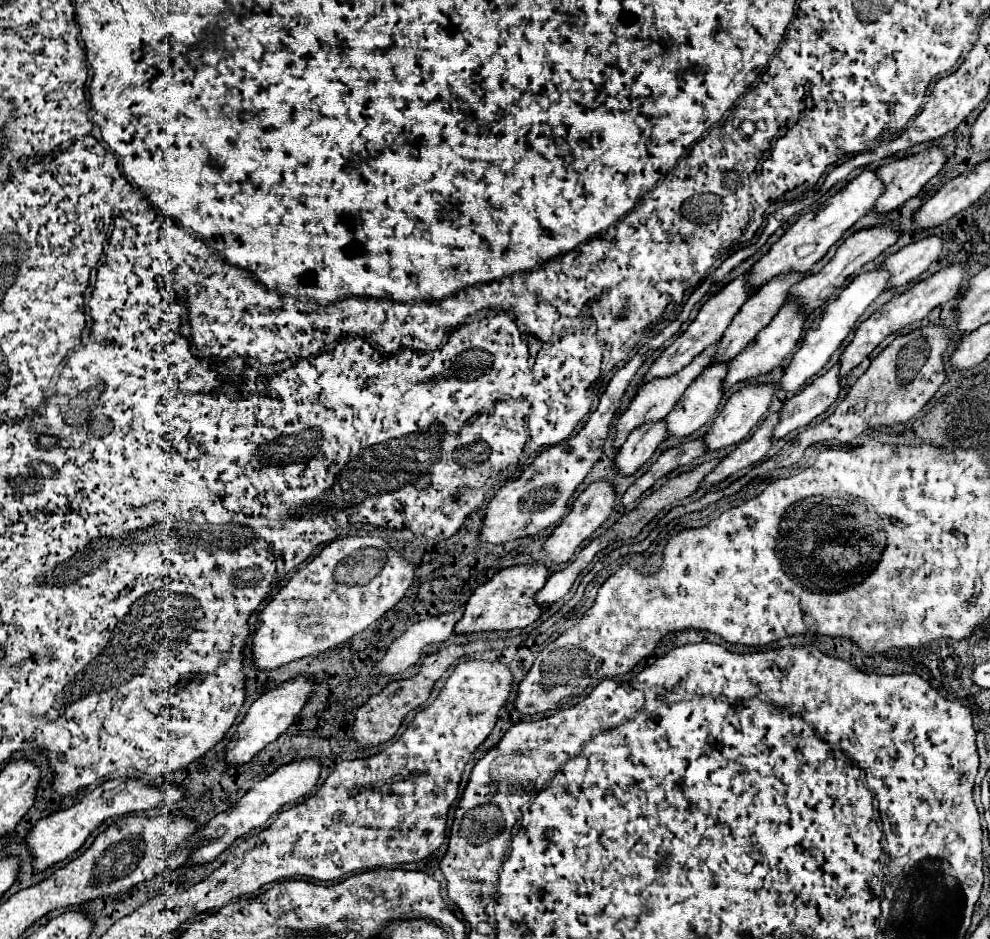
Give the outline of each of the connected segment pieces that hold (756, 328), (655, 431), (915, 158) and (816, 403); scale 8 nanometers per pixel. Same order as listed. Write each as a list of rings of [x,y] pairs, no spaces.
[[[791,271],[791,273],[777,275],[777,277],[771,279],[767,285],[763,285],[763,287],[741,307],[741,311],[735,315],[735,319],[731,321],[731,325],[729,325],[727,331],[723,333],[721,345],[719,345],[719,355],[715,357],[715,361],[731,361],[737,353],[741,353],[741,351],[755,339],[755,335],[773,321],[773,317],[775,317],[775,315],[779,313],[779,309],[783,307],[783,301],[787,299],[789,289],[791,289],[793,285],[797,285],[799,281],[803,281],[803,279],[805,279],[805,273]]]
[[[665,419],[653,421],[653,423],[643,423],[641,427],[633,429],[623,447],[619,449],[615,467],[623,475],[635,473],[645,461],[651,459],[655,453],[657,445],[667,439],[667,423]]]
[[[935,145],[923,153],[907,155],[879,167],[877,171],[879,179],[885,183],[885,193],[879,197],[879,203],[875,203],[873,211],[885,213],[899,209],[907,199],[915,197],[923,185],[941,171],[945,163],[947,155],[943,147]]]
[[[839,363],[833,365],[825,375],[817,377],[811,385],[807,385],[801,393],[791,397],[781,413],[781,423],[775,427],[775,439],[783,439],[791,431],[809,425],[815,417],[825,413],[829,405],[837,399],[839,395]]]

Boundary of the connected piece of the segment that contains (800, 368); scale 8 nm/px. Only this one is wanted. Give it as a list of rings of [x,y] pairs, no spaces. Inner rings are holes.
[[[881,265],[875,271],[867,271],[857,275],[841,293],[835,301],[831,301],[825,311],[823,317],[815,319],[813,325],[809,327],[801,349],[793,355],[791,365],[785,369],[783,377],[781,377],[781,387],[785,391],[797,391],[799,387],[803,387],[813,375],[817,375],[821,371],[821,367],[831,359],[831,355],[837,351],[837,347],[845,341],[845,337],[849,335],[849,331],[853,329],[853,325],[857,323],[857,319],[863,315],[863,311],[887,289],[891,279],[891,273]]]

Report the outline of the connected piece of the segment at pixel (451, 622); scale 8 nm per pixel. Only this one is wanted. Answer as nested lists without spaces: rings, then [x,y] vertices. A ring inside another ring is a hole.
[[[457,607],[455,611],[437,615],[433,619],[423,619],[411,625],[399,639],[391,643],[385,657],[377,663],[375,673],[379,675],[397,675],[413,667],[421,653],[429,653],[437,649],[443,641],[449,639],[453,633],[455,623],[461,619],[465,607]]]

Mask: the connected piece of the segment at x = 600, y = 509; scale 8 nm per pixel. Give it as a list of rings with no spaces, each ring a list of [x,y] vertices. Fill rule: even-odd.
[[[595,481],[591,483],[575,501],[573,501],[573,507],[571,511],[567,513],[567,517],[563,517],[563,521],[555,527],[555,531],[551,533],[551,537],[545,541],[545,551],[547,555],[557,561],[557,563],[563,563],[563,561],[569,561],[575,553],[575,549],[591,537],[591,533],[595,533],[607,519],[609,515],[613,513],[613,501],[617,499],[617,493],[613,489],[613,483],[611,481]]]

